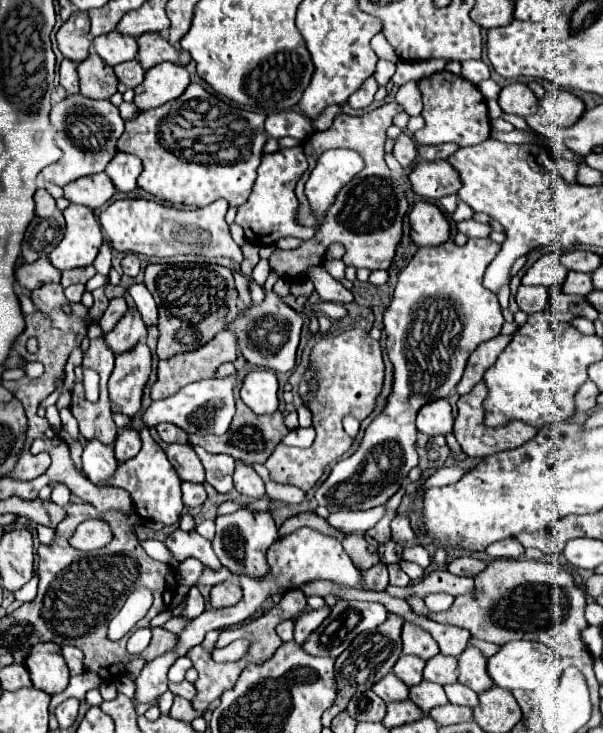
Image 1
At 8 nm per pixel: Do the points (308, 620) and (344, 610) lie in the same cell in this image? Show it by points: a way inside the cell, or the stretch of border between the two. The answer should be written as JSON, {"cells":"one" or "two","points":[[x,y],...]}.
{"cells":"two","points":[[301,646],[306,642],[310,633],[318,629],[322,621],[328,617],[331,606]]}

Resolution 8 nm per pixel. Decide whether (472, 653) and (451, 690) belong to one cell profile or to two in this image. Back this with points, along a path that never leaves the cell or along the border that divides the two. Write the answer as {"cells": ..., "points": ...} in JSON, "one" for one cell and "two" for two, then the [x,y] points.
{"cells":"two","points":[[458,682],[462,683],[462,685],[467,685],[468,687],[470,687],[470,689],[477,691],[479,694]]}

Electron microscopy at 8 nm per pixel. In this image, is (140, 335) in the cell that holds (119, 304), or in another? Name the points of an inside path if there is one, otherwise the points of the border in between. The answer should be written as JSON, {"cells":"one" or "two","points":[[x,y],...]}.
{"cells":"two","points":[[105,334],[112,331],[129,307]]}

